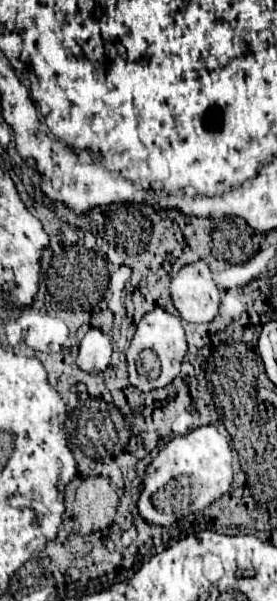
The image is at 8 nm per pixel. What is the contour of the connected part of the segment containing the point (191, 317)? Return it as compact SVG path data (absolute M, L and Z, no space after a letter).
M202 260L180 268L170 282L170 294L174 308L186 322L208 324L218 314L220 292Z

